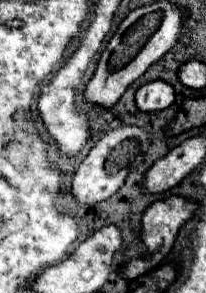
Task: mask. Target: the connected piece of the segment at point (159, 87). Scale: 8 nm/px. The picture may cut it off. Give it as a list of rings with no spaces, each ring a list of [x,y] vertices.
[[[155,79],[137,89],[135,101],[141,111],[161,111],[175,101],[175,89],[167,81]]]

